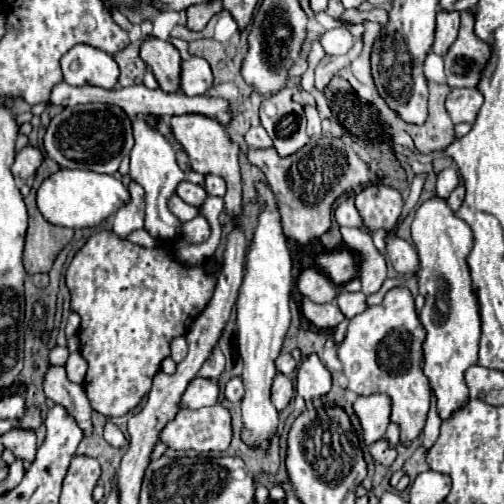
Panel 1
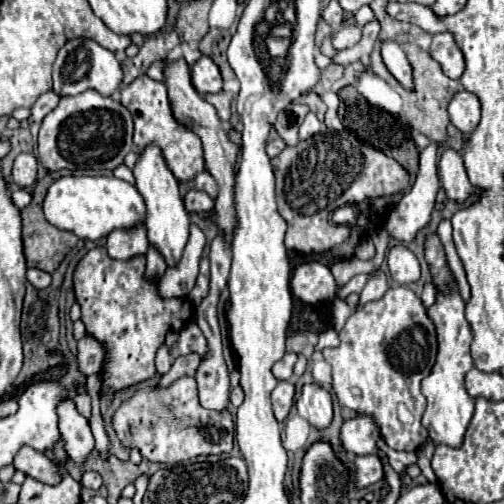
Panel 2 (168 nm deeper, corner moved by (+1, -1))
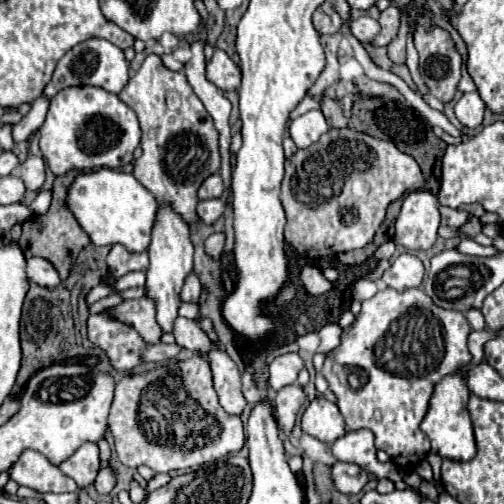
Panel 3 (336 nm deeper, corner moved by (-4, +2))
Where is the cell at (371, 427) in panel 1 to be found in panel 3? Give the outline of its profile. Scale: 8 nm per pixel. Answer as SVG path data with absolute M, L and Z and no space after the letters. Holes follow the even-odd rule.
M368 429L348 431L342 439L332 443L332 455L342 463L354 463L368 473L374 473L378 479L388 477L394 483L402 479L402 473L392 463L380 463L376 459L374 437Z

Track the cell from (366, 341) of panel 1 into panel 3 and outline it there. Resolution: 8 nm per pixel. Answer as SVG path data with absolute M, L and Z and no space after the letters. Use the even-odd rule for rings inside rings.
M386 287L386 289L378 291L372 299L366 299L366 301L362 303L362 309L360 309L360 313L356 315L354 323L352 323L348 329L342 331L340 345L338 345L334 351L330 351L328 357L326 357L326 363L324 363L324 367L322 367L322 375L324 375L324 379L328 381L328 387L330 387L330 391L332 391L334 397L336 397L336 405L338 405L340 413L344 415L348 429L350 429L350 431L370 429L370 431L374 433L374 437L376 437L376 449L386 451L386 455L390 457L390 461L392 461L394 465L398 465L404 473L414 471L416 465L418 465L422 459L426 459L426 455L428 455L428 437L420 431L420 423L422 423L422 419L424 419L424 415L426 415L426 411L428 411L428 407L430 407L430 397L432 397L432 393L434 393L434 387L436 387L446 375L462 371L462 369L468 367L470 361L472 361L472 355L470 355L470 351L468 351L468 333L470 333L470 325L468 325L464 313L460 313L460 311L450 311L450 309L442 309L442 307L434 305L434 301L432 301L422 289L406 289L406 291L400 293L400 291L396 291L396 289Z

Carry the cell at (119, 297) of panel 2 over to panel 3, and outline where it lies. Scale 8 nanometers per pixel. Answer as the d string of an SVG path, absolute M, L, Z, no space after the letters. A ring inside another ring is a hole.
M134 299L134 301L122 301L120 305L110 309L120 321L132 325L146 343L158 343L162 329L156 323L156 307L150 299Z

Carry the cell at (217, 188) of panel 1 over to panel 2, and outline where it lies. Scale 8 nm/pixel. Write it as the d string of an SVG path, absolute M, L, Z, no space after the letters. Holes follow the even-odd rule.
M199 172L197 176L195 176L195 180L193 180L193 184L195 184L195 188L197 190L205 190L211 198L217 198L217 182L213 180L213 176L209 174L209 172Z

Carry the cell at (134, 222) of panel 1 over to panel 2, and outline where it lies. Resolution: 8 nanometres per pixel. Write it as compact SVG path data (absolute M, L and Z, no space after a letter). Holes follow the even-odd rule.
M137 224L135 228L119 228L107 236L107 250L111 258L127 260L137 254L147 254L149 240L145 232L145 224Z

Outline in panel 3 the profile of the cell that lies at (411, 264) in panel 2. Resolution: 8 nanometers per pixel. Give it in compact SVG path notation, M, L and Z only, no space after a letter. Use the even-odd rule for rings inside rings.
M402 253L382 275L382 281L396 289L396 291L404 291L410 287L420 287L422 285L422 277L424 277L424 265L422 261L412 255L412 253Z

